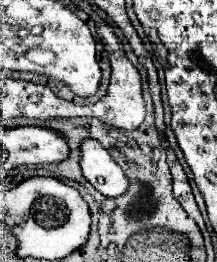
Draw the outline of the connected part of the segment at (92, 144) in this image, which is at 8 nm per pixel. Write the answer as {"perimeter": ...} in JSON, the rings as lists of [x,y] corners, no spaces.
{"perimeter":[[[86,139],[82,143],[80,167],[82,167],[84,177],[102,195],[120,197],[120,195],[124,195],[124,191],[128,191],[126,173],[96,139]]]}

